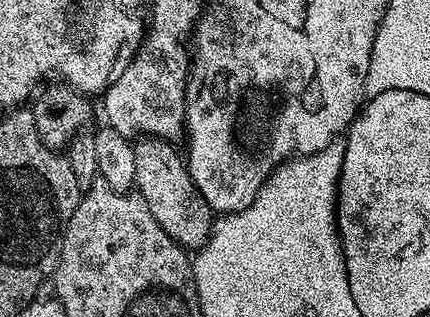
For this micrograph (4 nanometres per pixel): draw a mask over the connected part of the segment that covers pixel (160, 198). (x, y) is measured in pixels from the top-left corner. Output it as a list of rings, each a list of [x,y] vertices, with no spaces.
[[[141,137],[133,143],[135,191],[143,197],[143,201],[147,201],[147,209],[151,209],[151,214],[155,221],[159,221],[167,237],[171,237],[183,248],[200,249],[213,234],[215,212],[199,193],[182,152],[180,155],[173,147],[176,146],[170,140],[152,137]]]

